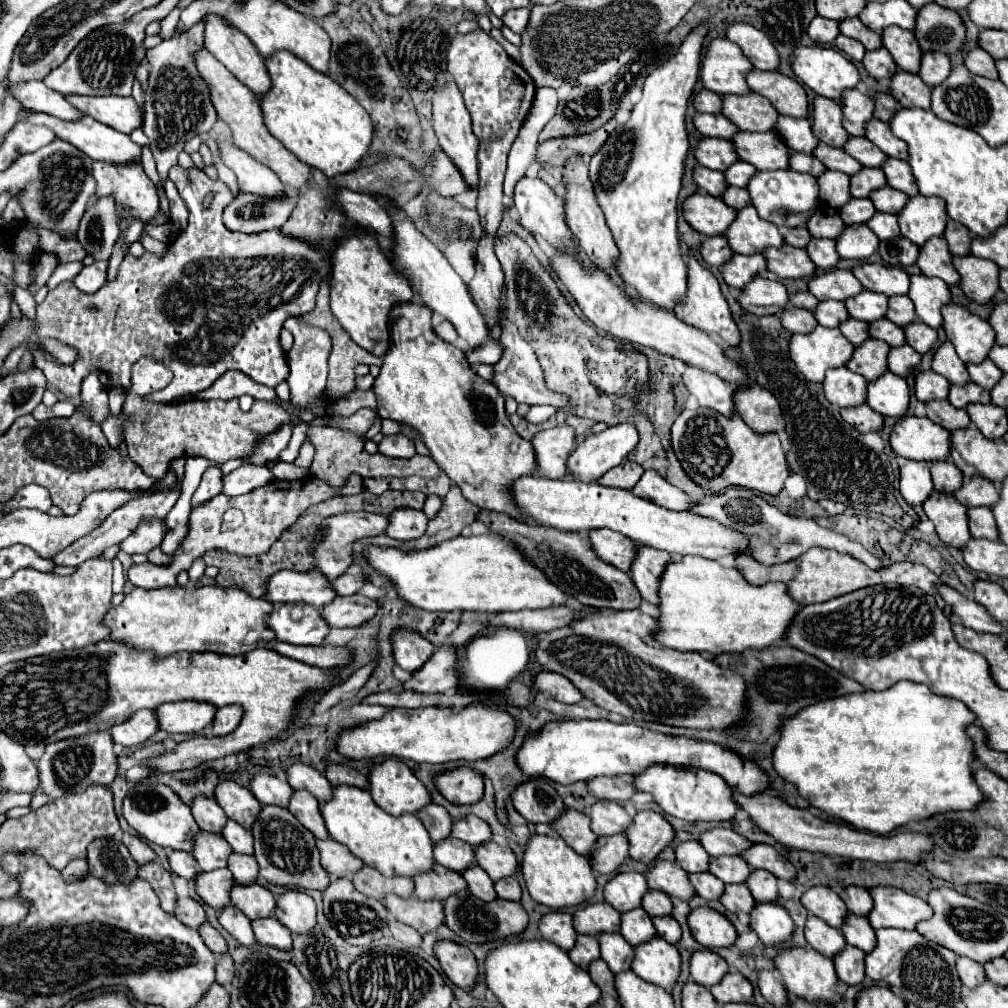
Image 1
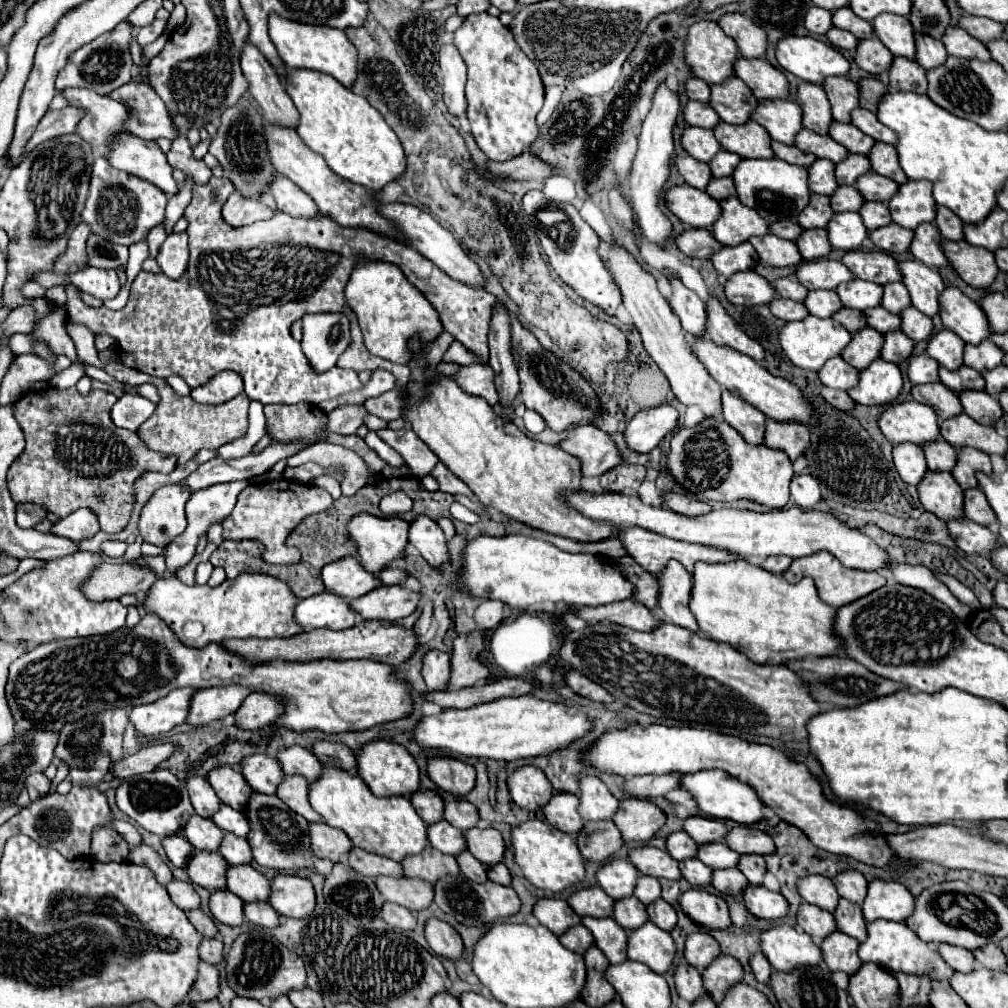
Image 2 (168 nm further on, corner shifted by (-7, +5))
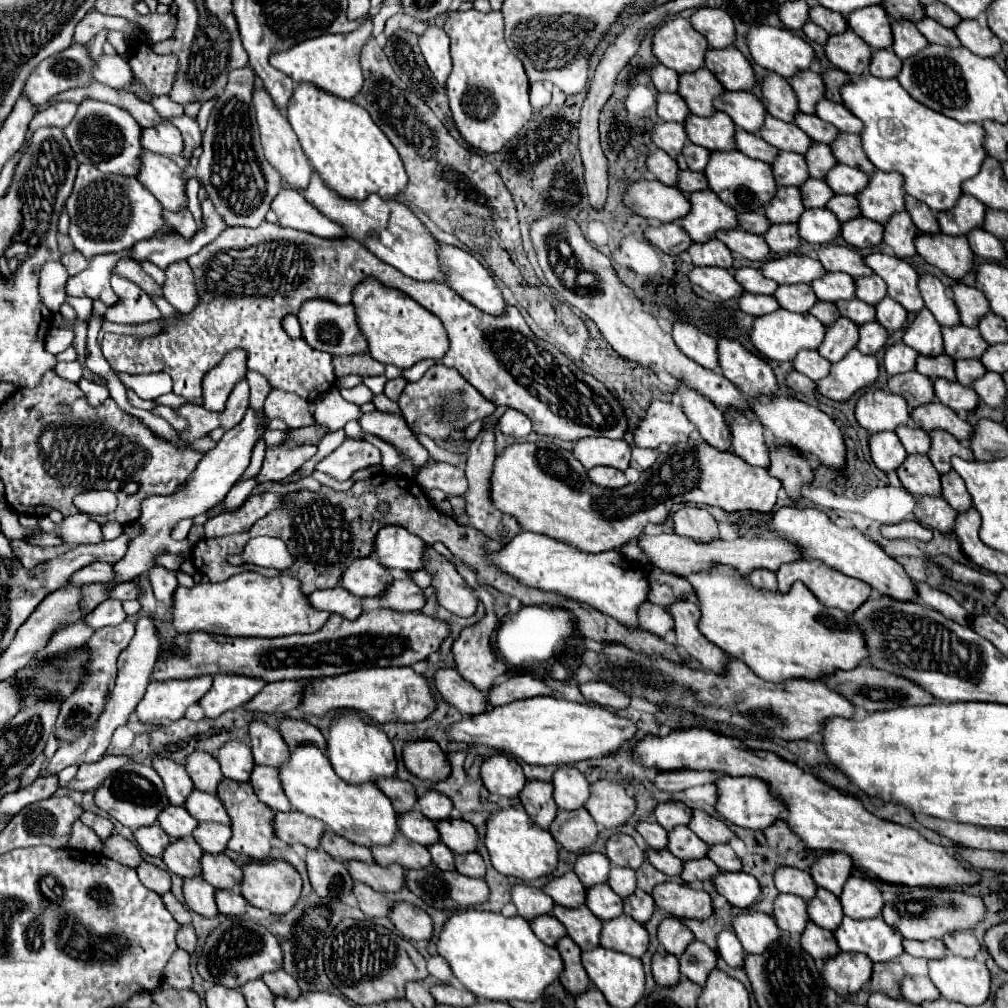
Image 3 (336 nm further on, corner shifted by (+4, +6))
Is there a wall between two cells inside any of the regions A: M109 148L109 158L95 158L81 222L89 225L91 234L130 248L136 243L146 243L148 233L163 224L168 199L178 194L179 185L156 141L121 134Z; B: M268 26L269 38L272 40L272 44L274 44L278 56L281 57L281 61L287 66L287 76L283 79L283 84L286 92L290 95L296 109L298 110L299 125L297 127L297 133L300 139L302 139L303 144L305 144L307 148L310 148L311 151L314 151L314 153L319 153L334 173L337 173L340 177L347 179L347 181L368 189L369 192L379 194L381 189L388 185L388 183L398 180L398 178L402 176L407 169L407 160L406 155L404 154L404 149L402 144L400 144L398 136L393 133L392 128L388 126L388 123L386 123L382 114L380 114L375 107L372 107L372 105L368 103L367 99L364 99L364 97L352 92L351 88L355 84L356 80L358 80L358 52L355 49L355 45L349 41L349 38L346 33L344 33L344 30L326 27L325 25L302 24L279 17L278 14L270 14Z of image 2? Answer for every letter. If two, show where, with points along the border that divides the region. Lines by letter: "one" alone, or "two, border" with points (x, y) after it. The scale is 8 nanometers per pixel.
A: two, border (107, 158), (116, 168), (155, 184), (168, 197)
B: two, border (287, 68), (308, 68), (326, 72), (350, 89)

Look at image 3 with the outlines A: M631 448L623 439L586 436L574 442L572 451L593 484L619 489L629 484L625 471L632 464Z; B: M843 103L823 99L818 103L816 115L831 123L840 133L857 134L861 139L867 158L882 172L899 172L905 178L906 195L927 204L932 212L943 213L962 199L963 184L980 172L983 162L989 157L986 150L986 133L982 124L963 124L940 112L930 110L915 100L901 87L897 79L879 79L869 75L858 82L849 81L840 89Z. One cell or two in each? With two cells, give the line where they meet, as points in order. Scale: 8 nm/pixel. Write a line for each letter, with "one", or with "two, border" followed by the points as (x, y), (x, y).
A: two, border (588, 470), (596, 465), (606, 465), (624, 471)
B: two, border (842, 104), (848, 107), (862, 121), (863, 126), (858, 135)

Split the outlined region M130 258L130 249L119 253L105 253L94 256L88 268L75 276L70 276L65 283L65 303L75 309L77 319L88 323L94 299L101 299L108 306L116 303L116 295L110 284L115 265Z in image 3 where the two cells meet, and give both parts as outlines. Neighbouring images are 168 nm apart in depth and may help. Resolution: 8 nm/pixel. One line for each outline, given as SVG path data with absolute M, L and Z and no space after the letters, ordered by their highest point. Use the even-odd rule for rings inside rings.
M130 249L92 257L88 268L69 277L65 283L66 295L101 299L108 306L112 306L116 303L117 297L110 284L110 276L114 274L115 265L128 258L130 258Z
M71 295L65 297L65 303L70 304L75 309L77 319L83 320L85 323L88 323L90 314L93 312L93 301L94 299L89 297L74 297Z

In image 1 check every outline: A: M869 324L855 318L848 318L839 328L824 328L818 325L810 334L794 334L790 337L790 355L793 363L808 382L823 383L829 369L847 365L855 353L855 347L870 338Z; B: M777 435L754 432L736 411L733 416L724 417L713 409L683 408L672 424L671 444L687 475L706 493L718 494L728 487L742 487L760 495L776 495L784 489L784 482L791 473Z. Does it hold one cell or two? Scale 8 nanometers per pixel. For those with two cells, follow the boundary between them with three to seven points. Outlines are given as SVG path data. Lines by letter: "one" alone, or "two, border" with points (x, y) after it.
A: two, border (839, 328), (839, 331), (855, 346)
B: one

